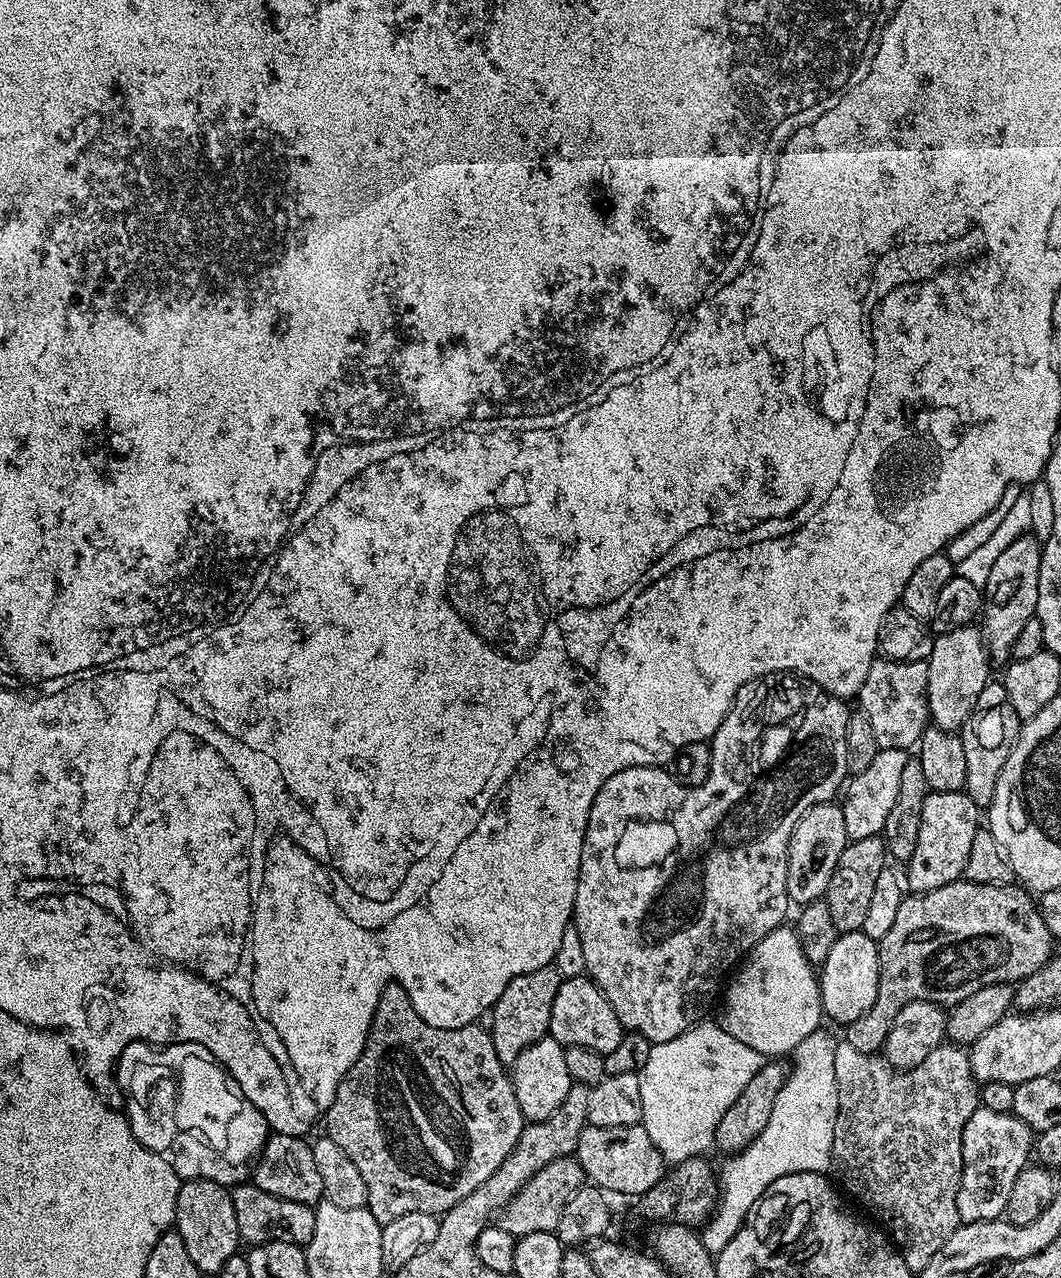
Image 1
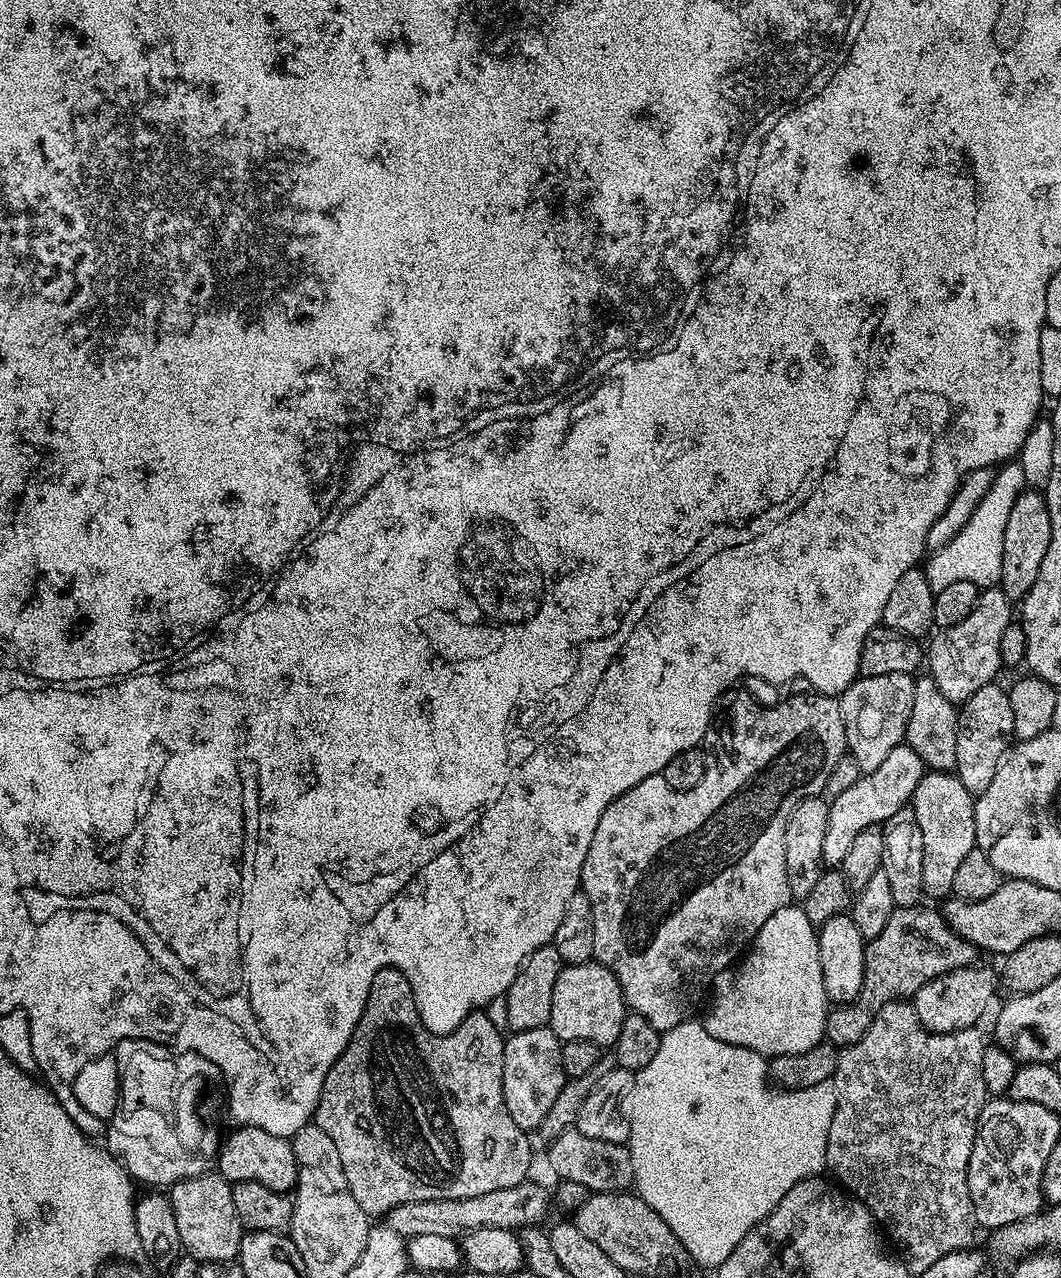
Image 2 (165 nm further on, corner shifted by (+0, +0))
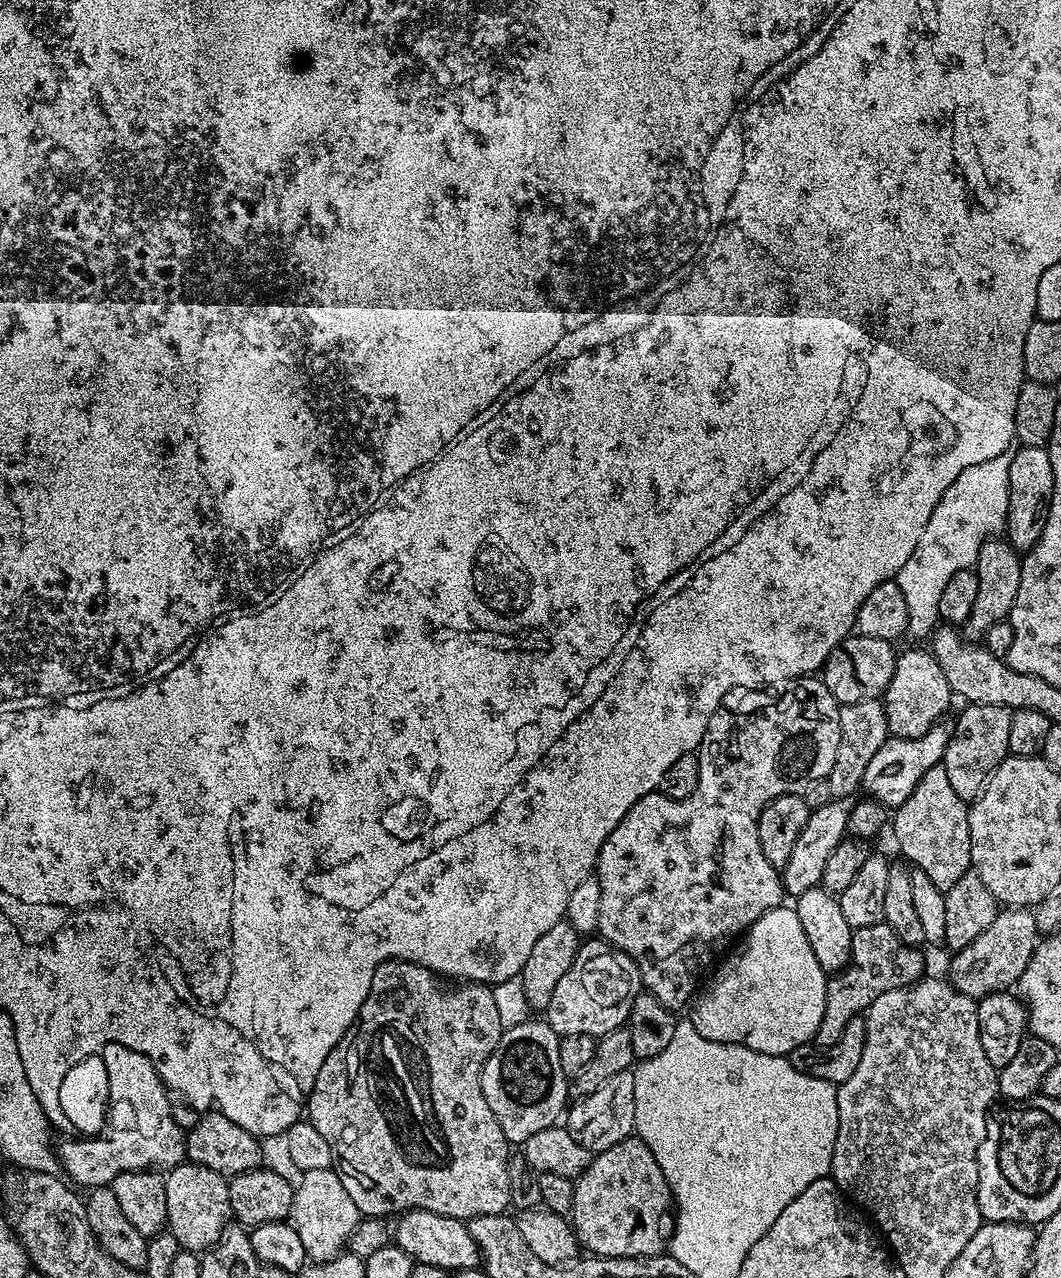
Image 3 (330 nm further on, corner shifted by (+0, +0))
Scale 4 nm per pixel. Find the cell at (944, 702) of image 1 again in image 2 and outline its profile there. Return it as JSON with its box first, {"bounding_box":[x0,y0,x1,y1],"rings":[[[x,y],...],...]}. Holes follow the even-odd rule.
{"bounding_box":[926,587,1014,705],"rings":[[[1000,587],[986,588],[981,591],[978,602],[958,626],[939,629],[929,644],[926,644],[926,672],[938,682],[938,690],[946,694],[948,701],[954,705],[963,705],[965,700],[970,699],[977,690],[982,690],[982,686],[993,683],[997,679],[996,675],[1002,672],[1000,655],[998,649],[1002,643],[1002,634],[1006,631],[1006,626],[1014,623],[1014,604],[1008,599],[1008,595]]]}

